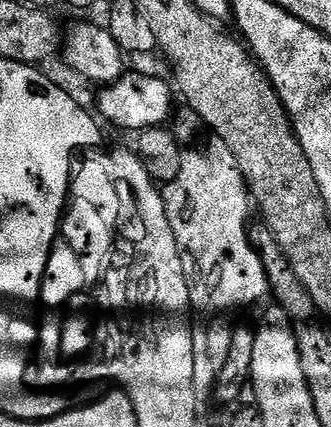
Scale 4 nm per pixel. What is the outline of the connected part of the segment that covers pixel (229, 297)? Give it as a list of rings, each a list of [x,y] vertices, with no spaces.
[[[215,136],[210,140],[204,148],[190,148],[183,153],[180,173],[172,183],[165,185],[162,192],[169,218],[170,236],[176,244],[174,250],[184,269],[190,308],[200,314],[208,314],[207,316],[223,313],[220,311],[228,310],[236,304],[252,304],[263,297],[266,298],[269,293],[263,260],[251,245],[249,238],[248,218],[250,208],[252,212],[252,200],[243,172],[226,142]]]

